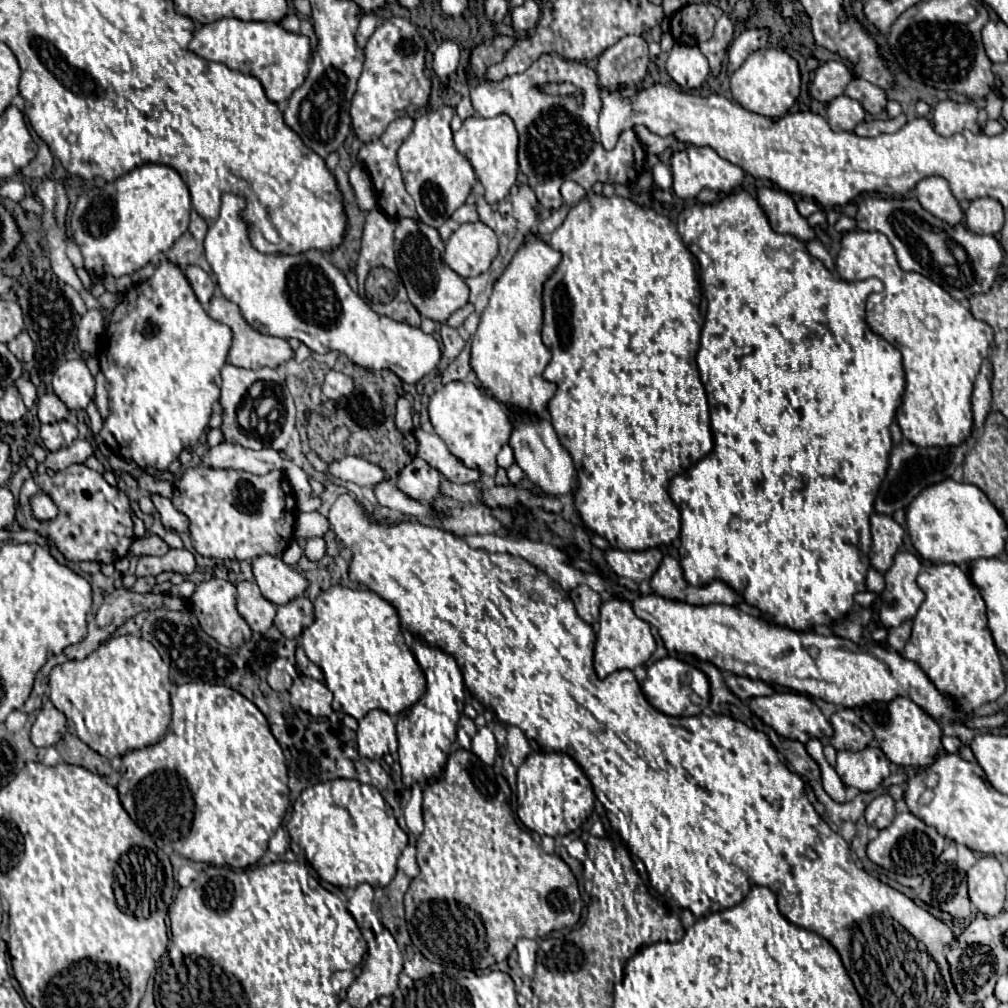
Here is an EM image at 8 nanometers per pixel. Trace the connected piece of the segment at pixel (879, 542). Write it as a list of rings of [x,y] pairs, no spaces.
[[[871,514],[871,536],[873,546],[869,552],[871,566],[881,574],[893,564],[893,558],[903,544],[905,530],[887,514]]]

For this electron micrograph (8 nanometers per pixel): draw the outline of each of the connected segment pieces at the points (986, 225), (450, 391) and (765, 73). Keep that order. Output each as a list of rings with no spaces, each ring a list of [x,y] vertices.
[[[977,198],[965,212],[965,224],[975,234],[997,234],[1003,226],[1003,208],[993,198]]]
[[[449,382],[431,396],[429,418],[437,436],[443,438],[449,452],[467,468],[475,468],[485,476],[495,476],[497,454],[509,442],[513,424],[509,410],[489,398],[479,386],[471,382]]]
[[[759,48],[751,52],[745,58],[745,62],[731,74],[733,100],[755,114],[771,116],[771,118],[779,118],[793,106],[799,94],[799,86],[801,86],[801,78],[799,78],[797,60],[791,58],[781,48]]]

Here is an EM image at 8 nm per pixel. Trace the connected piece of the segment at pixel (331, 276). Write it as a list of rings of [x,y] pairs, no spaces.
[[[223,194],[221,198],[221,214],[217,220],[209,222],[209,230],[205,236],[205,256],[217,276],[217,284],[227,300],[239,306],[247,324],[269,336],[279,338],[297,338],[307,344],[317,354],[327,354],[329,350],[337,350],[351,358],[353,364],[361,368],[383,370],[389,368],[403,382],[417,384],[423,376],[433,372],[441,362],[439,342],[433,334],[425,334],[421,328],[413,328],[405,322],[393,322],[391,318],[379,316],[373,312],[347,284],[347,278],[325,258],[325,254],[317,250],[307,250],[297,256],[281,256],[281,254],[261,254],[257,252],[247,236],[247,226],[241,218],[241,210],[245,208],[245,200],[235,194]]]

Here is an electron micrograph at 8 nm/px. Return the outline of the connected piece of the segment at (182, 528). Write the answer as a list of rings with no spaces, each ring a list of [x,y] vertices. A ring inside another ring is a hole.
[[[151,496],[153,502],[155,502],[155,508],[159,510],[161,514],[161,520],[163,520],[163,526],[165,528],[171,528],[175,532],[189,532],[189,520],[185,514],[181,514],[169,498],[163,498],[163,496]]]

